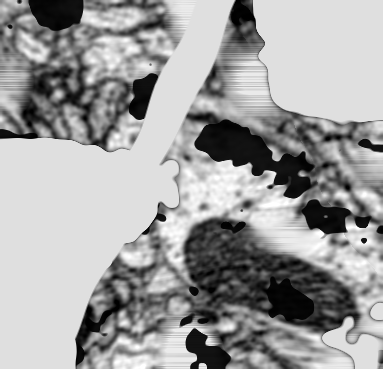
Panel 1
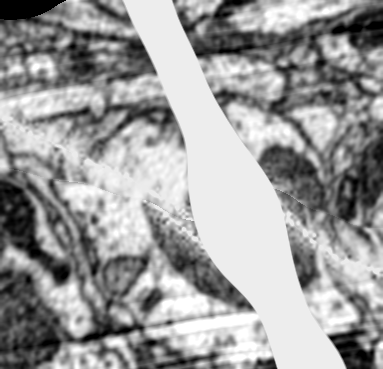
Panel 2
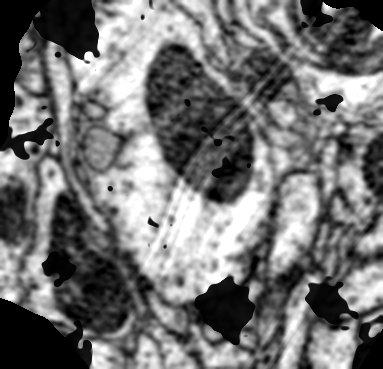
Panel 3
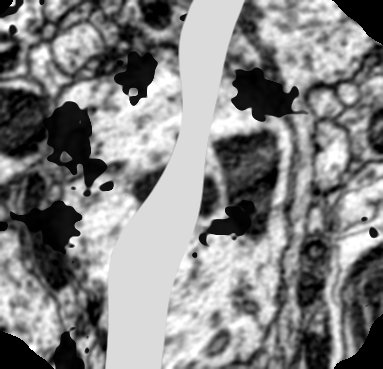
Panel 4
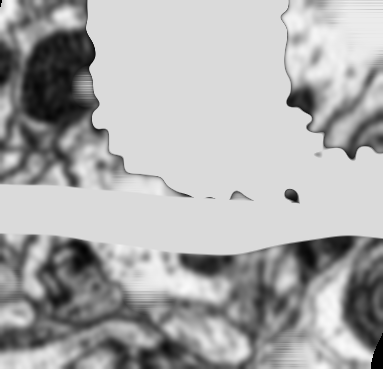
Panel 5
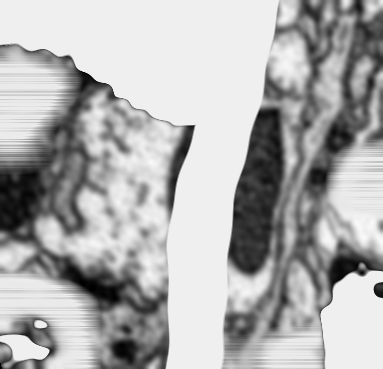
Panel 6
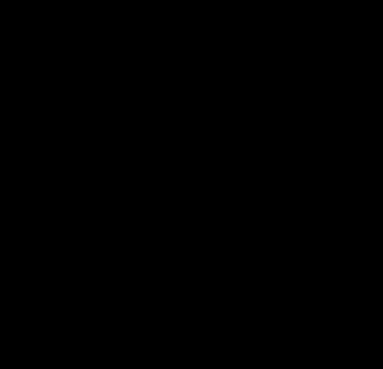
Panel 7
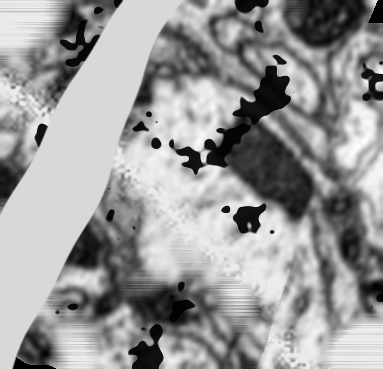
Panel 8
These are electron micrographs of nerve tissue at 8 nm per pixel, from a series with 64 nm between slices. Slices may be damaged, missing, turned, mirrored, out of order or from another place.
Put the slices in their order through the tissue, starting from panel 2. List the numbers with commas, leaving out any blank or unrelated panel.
2, 1, 3, 5, 6, 8, 4

